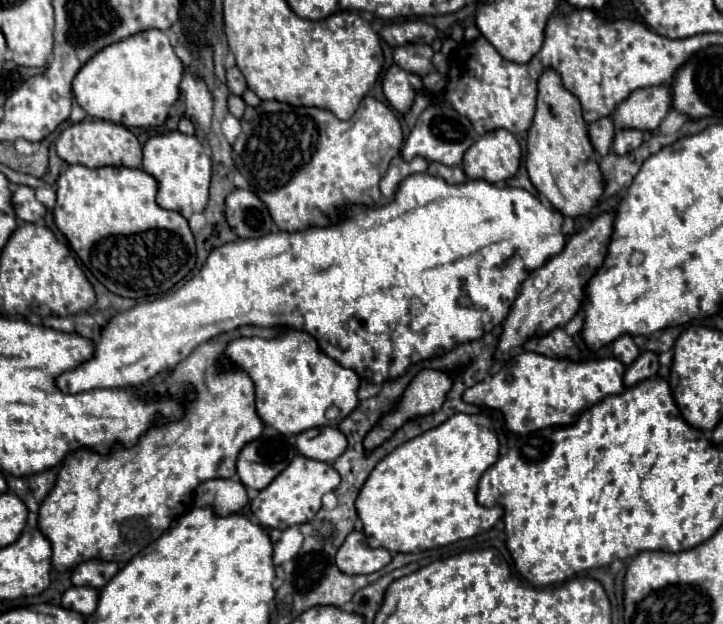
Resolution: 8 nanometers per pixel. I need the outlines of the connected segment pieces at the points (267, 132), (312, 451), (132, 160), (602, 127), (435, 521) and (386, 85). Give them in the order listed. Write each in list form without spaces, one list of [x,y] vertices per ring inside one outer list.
[[[366,96],[350,120],[338,120],[328,110],[296,108],[276,100],[264,100],[260,106],[248,106],[242,120],[242,132],[234,142],[234,162],[248,180],[250,190],[266,204],[272,220],[280,230],[306,230],[310,222],[322,222],[330,210],[342,202],[382,202],[378,182],[386,166],[400,154],[404,136],[394,112],[372,96]]]
[[[324,426],[298,434],[296,448],[304,458],[332,464],[342,454],[342,450],[346,450],[346,438],[342,438],[342,432],[338,428]]]
[[[88,120],[64,128],[60,138],[56,140],[56,154],[68,164],[82,164],[88,168],[100,168],[100,166],[140,168],[142,164],[142,146],[138,138],[126,126],[106,120]]]
[[[600,118],[598,122],[592,122],[588,126],[588,136],[596,154],[606,156],[614,138],[614,124],[610,122],[610,118]]]
[[[454,414],[438,428],[432,428],[390,452],[378,462],[364,482],[356,510],[364,524],[366,540],[370,548],[386,548],[388,552],[424,552],[438,546],[448,546],[458,540],[472,538],[490,530],[502,516],[502,506],[480,506],[476,502],[476,486],[480,476],[498,460],[498,438],[492,420],[484,414]]]
[[[392,66],[382,80],[382,88],[390,106],[400,114],[406,114],[410,112],[414,98],[422,90],[422,80],[416,74],[402,70],[400,66]]]

